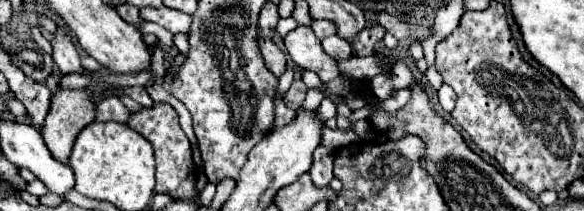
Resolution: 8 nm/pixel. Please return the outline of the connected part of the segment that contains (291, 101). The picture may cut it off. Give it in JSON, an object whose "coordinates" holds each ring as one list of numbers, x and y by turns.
{"coordinates":[[295,69,293,85,291,85,289,91,283,95,283,101,285,101,285,105,287,105,289,109,297,111,297,109,301,109,301,105,303,105,303,101,305,101,305,93,307,93,307,87,305,87,305,83,303,83,303,79,301,79,301,73]]}

